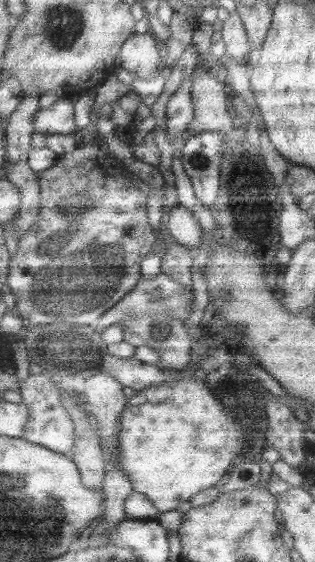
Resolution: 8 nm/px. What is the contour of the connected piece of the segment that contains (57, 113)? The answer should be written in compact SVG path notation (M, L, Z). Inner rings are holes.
M74 98L58 100L54 106L40 110L36 114L36 132L46 134L76 134L76 114L74 114Z

